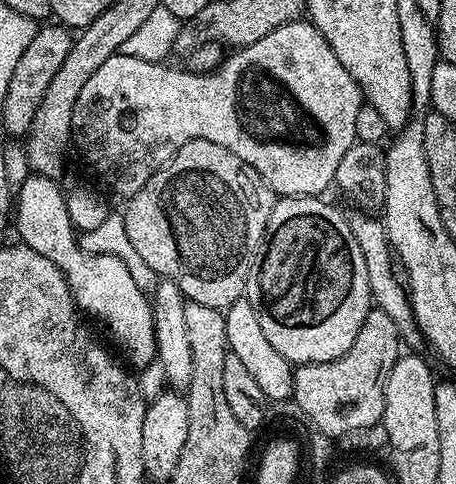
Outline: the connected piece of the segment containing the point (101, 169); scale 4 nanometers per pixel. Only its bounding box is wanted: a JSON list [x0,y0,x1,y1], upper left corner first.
[71,20,363,198]

